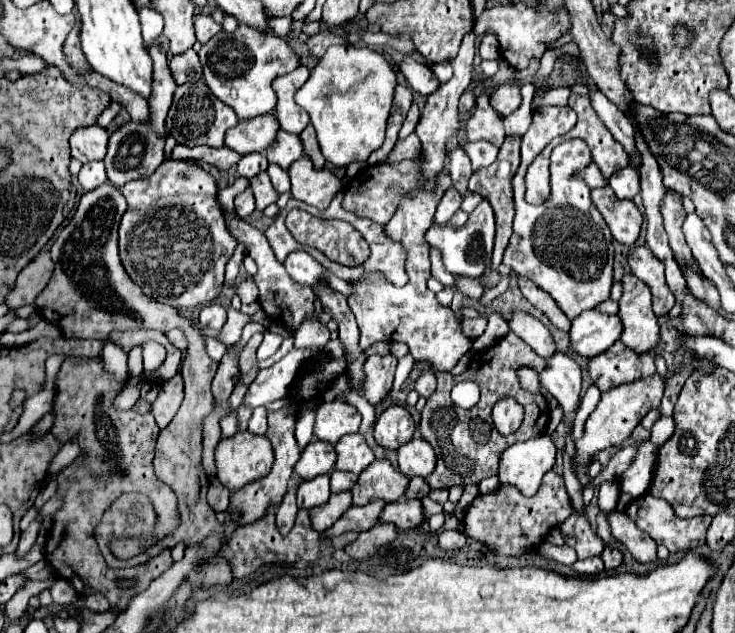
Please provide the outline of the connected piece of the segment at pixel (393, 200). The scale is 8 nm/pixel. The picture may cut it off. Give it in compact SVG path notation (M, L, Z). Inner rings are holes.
M467 33L461 41L461 49L457 59L451 59L453 67L453 77L439 87L435 95L427 97L427 103L421 111L421 119L415 127L415 133L421 141L421 159L417 161L401 161L401 163L379 163L379 165L367 165L359 175L355 175L345 191L343 207L347 211L353 211L359 217L369 217L371 221L385 225L397 211L399 203L413 193L417 187L423 187L427 191L433 191L437 185L437 175L447 167L449 157L447 153L459 147L457 141L457 129L459 129L459 111L457 111L457 101L461 93L471 85L471 65L475 57L475 35Z

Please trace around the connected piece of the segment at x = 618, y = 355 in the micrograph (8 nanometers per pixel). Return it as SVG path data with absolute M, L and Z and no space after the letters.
M615 341L607 351L603 351L603 355L597 355L589 363L589 375L601 391L653 373L656 373L653 355L635 355L635 351L625 347L621 341Z

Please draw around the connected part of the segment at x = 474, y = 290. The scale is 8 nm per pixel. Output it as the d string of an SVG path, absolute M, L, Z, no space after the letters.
M455 279L457 283L457 287L465 293L465 295L469 295L469 297L481 297L483 295L483 287L481 287L481 283L479 283L479 279Z

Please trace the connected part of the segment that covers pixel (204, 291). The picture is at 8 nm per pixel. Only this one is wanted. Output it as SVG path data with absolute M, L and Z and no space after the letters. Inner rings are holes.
M163 161L157 171L145 179L133 179L123 185L123 195L129 203L119 227L119 251L129 277L143 289L145 295L175 309L205 305L205 297L215 295L213 261L219 251L233 249L235 239L225 229L223 211L217 203L217 181L199 163L189 161Z

